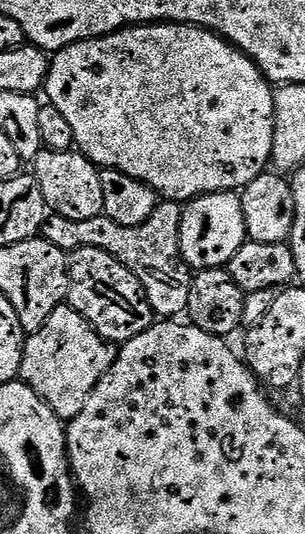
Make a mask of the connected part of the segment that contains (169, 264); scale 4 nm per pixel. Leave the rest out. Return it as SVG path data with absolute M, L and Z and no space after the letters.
M157 202L152 216L142 225L127 227L110 221L106 216L90 217L90 221L70 221L61 215L49 214L44 220L42 237L50 245L58 245L66 253L79 247L97 247L110 253L144 286L144 297L161 320L172 321L183 316L190 301L193 272L180 256L180 226L184 216L181 204Z

